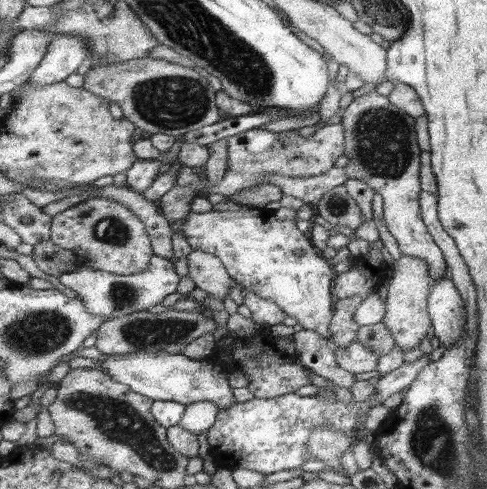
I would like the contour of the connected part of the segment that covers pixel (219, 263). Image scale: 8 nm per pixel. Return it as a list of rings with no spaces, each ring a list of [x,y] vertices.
[[[194,249],[187,256],[188,275],[197,288],[205,291],[212,298],[225,300],[235,286],[234,278],[229,274],[224,262],[215,254]]]

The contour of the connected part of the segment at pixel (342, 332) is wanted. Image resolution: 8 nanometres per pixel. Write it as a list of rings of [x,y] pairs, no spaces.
[[[353,296],[351,298],[337,298],[334,303],[334,317],[331,323],[331,341],[337,347],[346,347],[357,340],[359,323],[355,320],[355,313],[362,305],[363,298]]]

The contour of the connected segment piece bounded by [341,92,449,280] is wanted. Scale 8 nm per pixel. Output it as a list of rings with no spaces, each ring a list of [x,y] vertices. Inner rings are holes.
[[[364,94],[353,99],[345,109],[341,123],[346,128],[346,154],[349,159],[345,166],[346,176],[351,179],[368,182],[383,198],[383,218],[389,232],[396,238],[401,254],[422,258],[428,262],[430,277],[432,279],[443,278],[448,274],[448,263],[442,248],[438,245],[434,236],[428,230],[428,226],[422,217],[420,206],[421,188],[420,168],[421,152],[418,132],[416,131],[416,118],[407,114],[404,110],[397,108],[389,96],[375,94]]]

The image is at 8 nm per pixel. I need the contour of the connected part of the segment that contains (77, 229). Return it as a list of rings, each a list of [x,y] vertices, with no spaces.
[[[90,197],[54,216],[51,240],[73,251],[82,265],[113,274],[135,274],[145,270],[154,256],[147,225],[128,206],[116,200]]]

